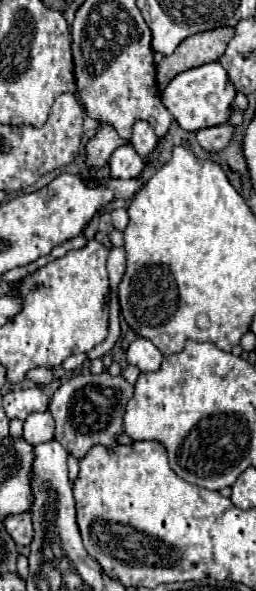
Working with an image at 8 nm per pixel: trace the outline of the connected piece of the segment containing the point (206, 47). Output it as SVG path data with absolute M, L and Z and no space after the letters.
M223 26L185 38L171 56L163 56L163 60L157 64L159 90L163 90L177 74L189 68L207 62L217 62L223 56L231 36L233 36L233 28Z

